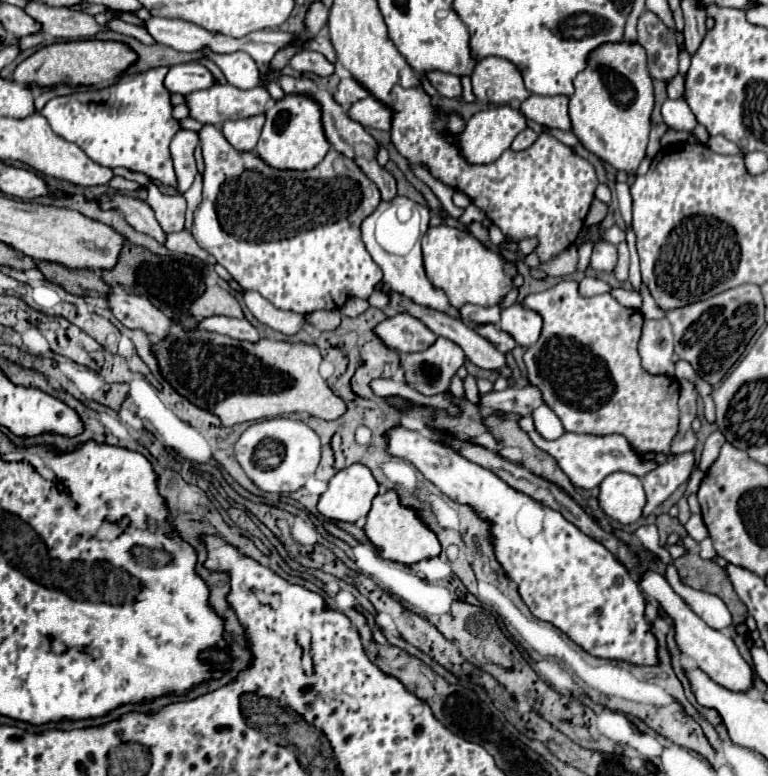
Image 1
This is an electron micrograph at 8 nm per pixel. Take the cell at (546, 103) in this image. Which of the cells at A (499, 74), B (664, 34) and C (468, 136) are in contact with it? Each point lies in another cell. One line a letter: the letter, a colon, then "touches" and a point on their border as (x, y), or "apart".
A: touches (524, 99)
B: apart
C: touches (522, 112)

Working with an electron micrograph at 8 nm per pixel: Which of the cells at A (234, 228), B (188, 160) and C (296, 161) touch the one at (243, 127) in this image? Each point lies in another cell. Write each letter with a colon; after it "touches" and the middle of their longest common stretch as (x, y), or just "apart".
A: touches (229, 142)
B: apart
C: touches (261, 132)

